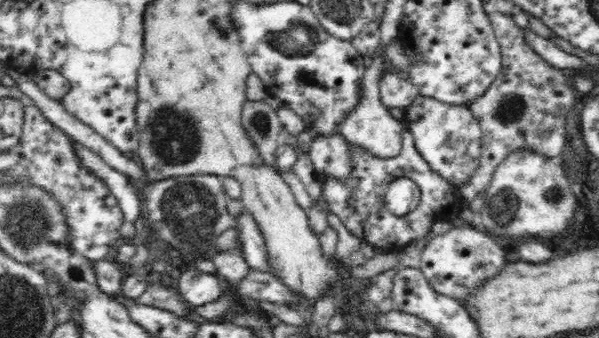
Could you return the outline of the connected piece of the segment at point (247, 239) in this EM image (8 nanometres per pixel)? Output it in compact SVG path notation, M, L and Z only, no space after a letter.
M247 211L237 216L237 228L240 231L241 244L244 249L244 259L249 268L257 271L271 271L265 240L257 222Z

